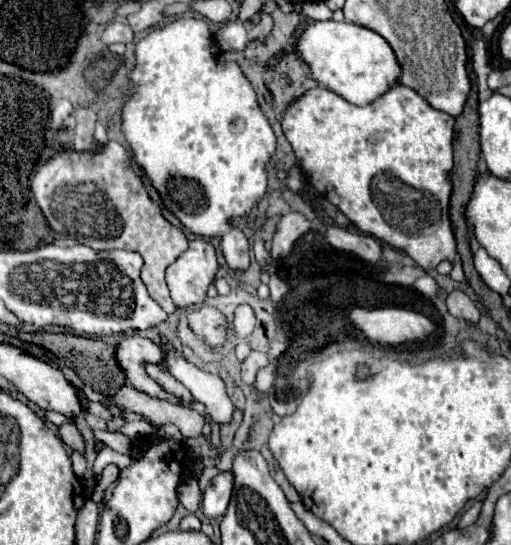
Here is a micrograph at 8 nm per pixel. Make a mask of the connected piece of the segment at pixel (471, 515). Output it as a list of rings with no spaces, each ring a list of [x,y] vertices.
[[[484,498],[478,501],[474,501],[474,503],[469,507],[469,509],[461,516],[458,528],[468,527],[477,521],[483,501]]]

